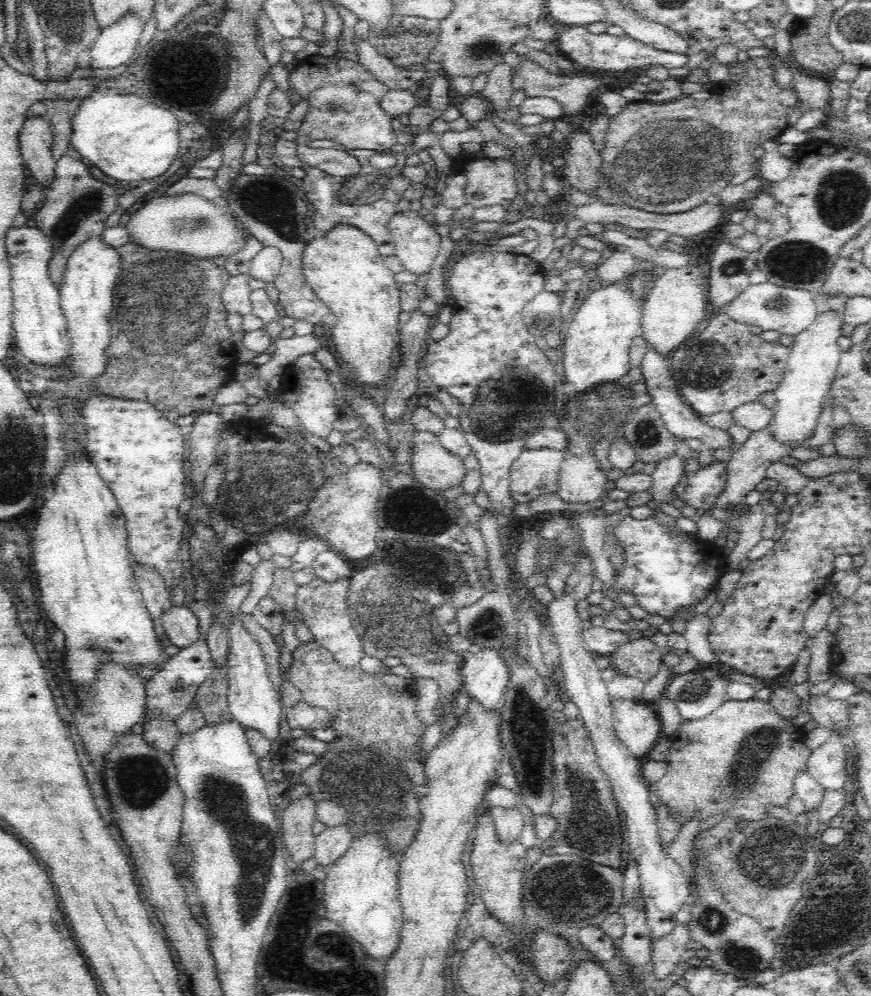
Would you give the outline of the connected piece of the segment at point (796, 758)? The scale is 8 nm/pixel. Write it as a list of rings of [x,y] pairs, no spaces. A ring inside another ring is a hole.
[[[730,700],[708,718],[684,721],[673,732],[670,736],[671,749],[665,759],[667,771],[656,784],[648,784],[648,790],[660,799],[668,814],[681,827],[692,820],[706,822],[712,816],[717,816],[717,822],[728,818],[738,822],[762,822],[770,818],[772,808],[788,809],[792,798],[797,796],[796,776],[807,772],[808,760],[813,752],[804,741],[804,733],[782,720],[768,700]]]

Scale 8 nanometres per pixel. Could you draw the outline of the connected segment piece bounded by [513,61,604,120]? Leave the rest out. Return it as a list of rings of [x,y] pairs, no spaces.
[[[523,61],[522,69],[518,72],[514,71],[513,76],[517,90],[524,89],[528,94],[528,98],[544,96],[556,100],[563,107],[563,114],[566,114],[568,120],[576,113],[580,115],[580,112],[587,105],[588,94],[600,88],[600,84],[604,83],[603,78],[602,80],[600,78],[590,78],[590,75],[585,74],[578,74],[575,78],[555,76],[540,68],[540,66],[530,63],[530,61]]]

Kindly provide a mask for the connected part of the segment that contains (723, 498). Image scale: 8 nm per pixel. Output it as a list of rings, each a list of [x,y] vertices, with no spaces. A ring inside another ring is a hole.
[[[769,426],[751,432],[750,438],[741,446],[737,446],[736,452],[732,455],[729,463],[726,464],[727,479],[721,495],[718,496],[713,507],[709,510],[709,515],[718,522],[734,522],[740,520],[742,516],[748,514],[750,506],[746,503],[746,498],[750,492],[758,488],[758,484],[766,477],[766,470],[774,464],[780,462],[782,458],[789,456],[790,450],[778,444],[769,433]]]

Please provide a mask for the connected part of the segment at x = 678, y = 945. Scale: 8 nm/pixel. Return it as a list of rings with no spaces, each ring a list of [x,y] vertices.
[[[676,926],[668,936],[653,941],[652,962],[653,972],[651,979],[666,980],[670,978],[680,962],[680,956],[686,952],[691,934],[689,929]]]

